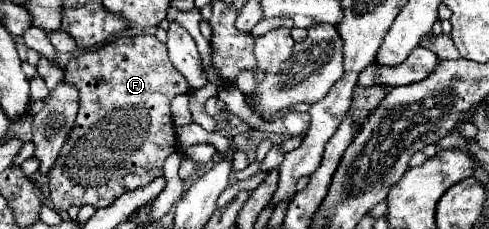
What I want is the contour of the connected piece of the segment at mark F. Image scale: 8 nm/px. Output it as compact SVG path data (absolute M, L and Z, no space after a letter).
M127 35L123 37L117 37L115 41L99 47L99 49L93 49L93 51L87 51L87 53L77 53L69 59L69 63L65 65L65 83L69 85L75 85L79 89L79 113L77 113L77 121L53 165L53 169L49 171L49 199L51 199L51 205L59 211L67 211L69 205L77 205L77 207L83 207L83 205L93 205L95 209L101 209L101 207L109 207L117 197L121 197L123 193L127 191L135 191L139 187L145 187L149 181L153 181L153 177L161 177L163 175L163 163L165 159L177 151L177 135L175 135L175 127L173 127L173 121L171 121L171 99L179 93L185 93L187 91L187 83L185 83L185 77L181 77L181 73L177 73L177 69L171 65L169 57L167 57L167 47L157 41L157 37L153 35L135 35L135 37L129 37L127 41Z

